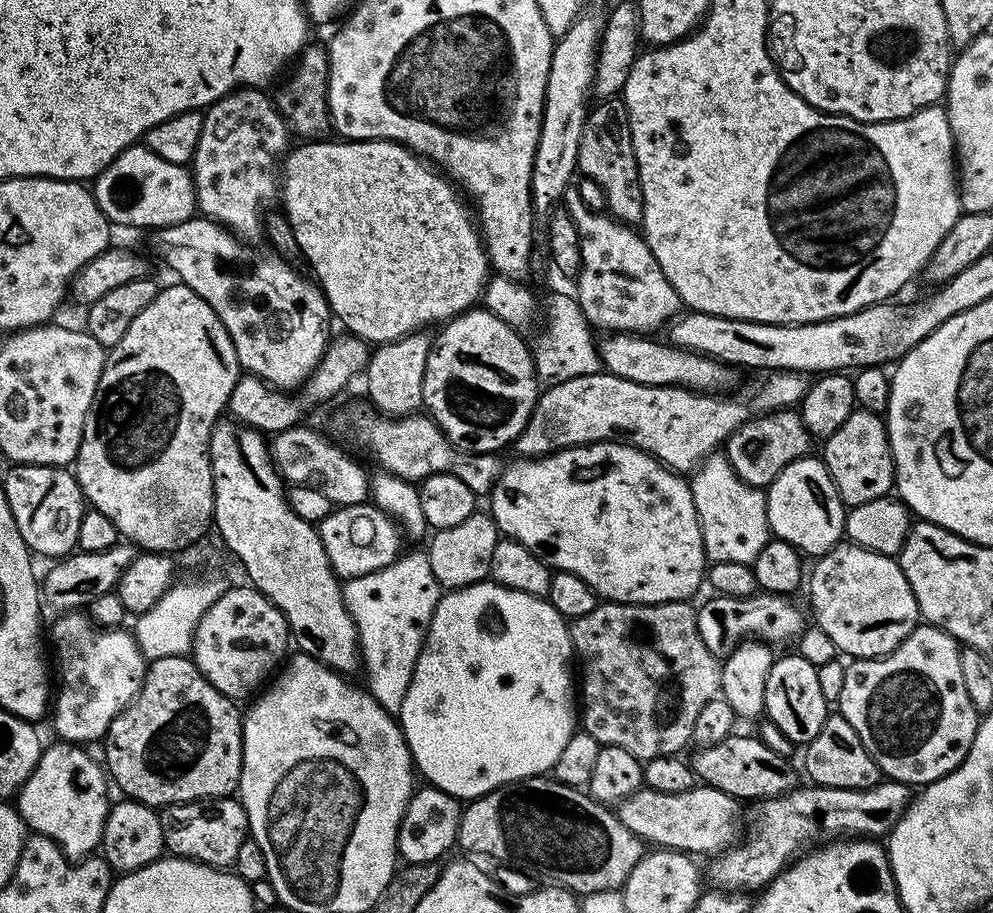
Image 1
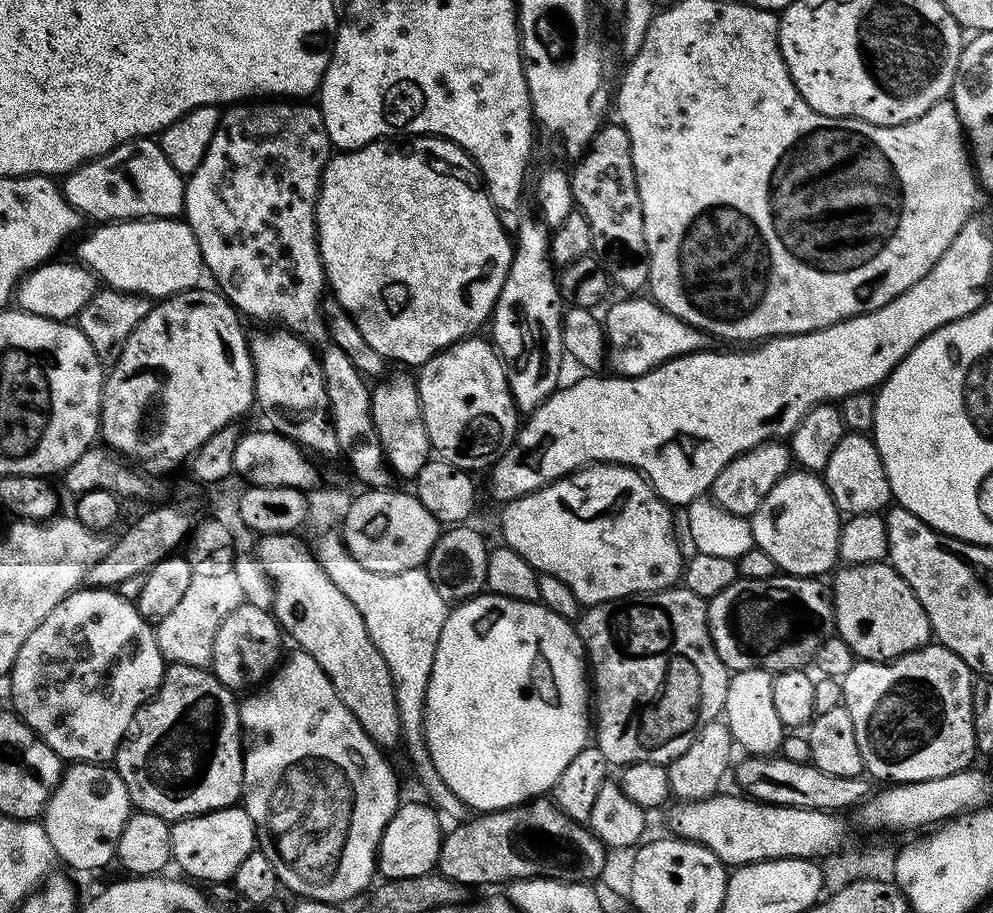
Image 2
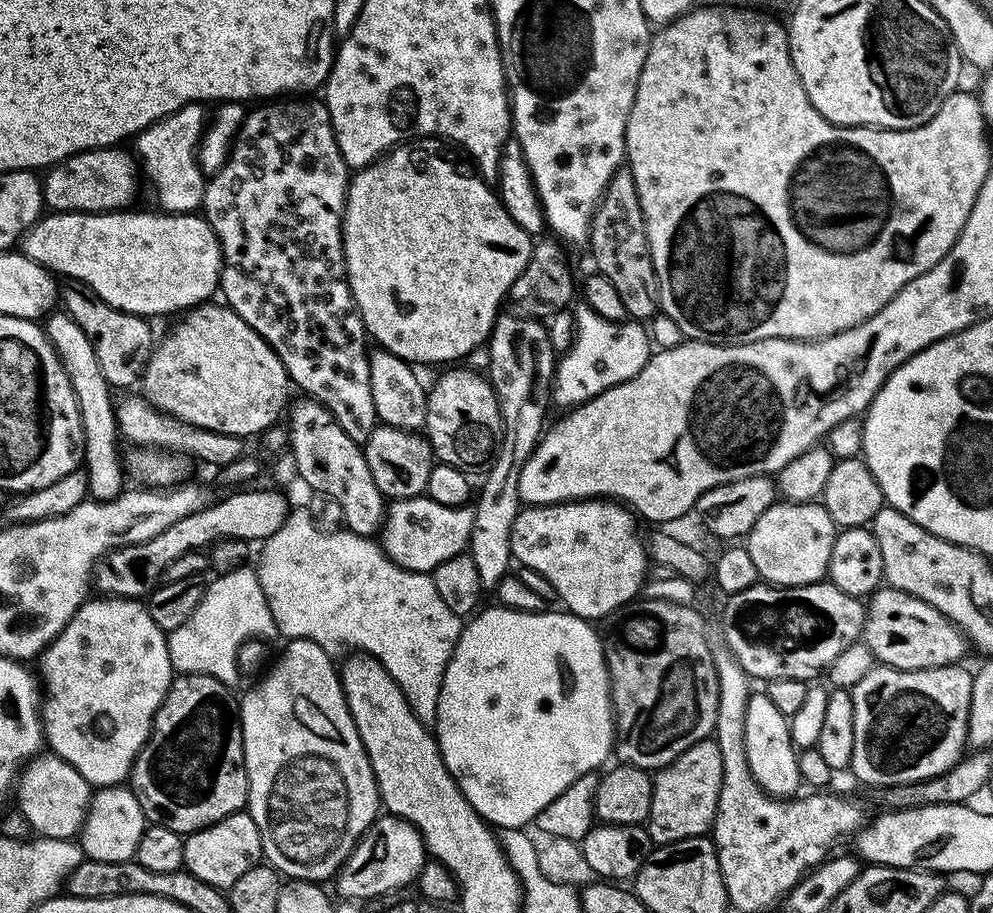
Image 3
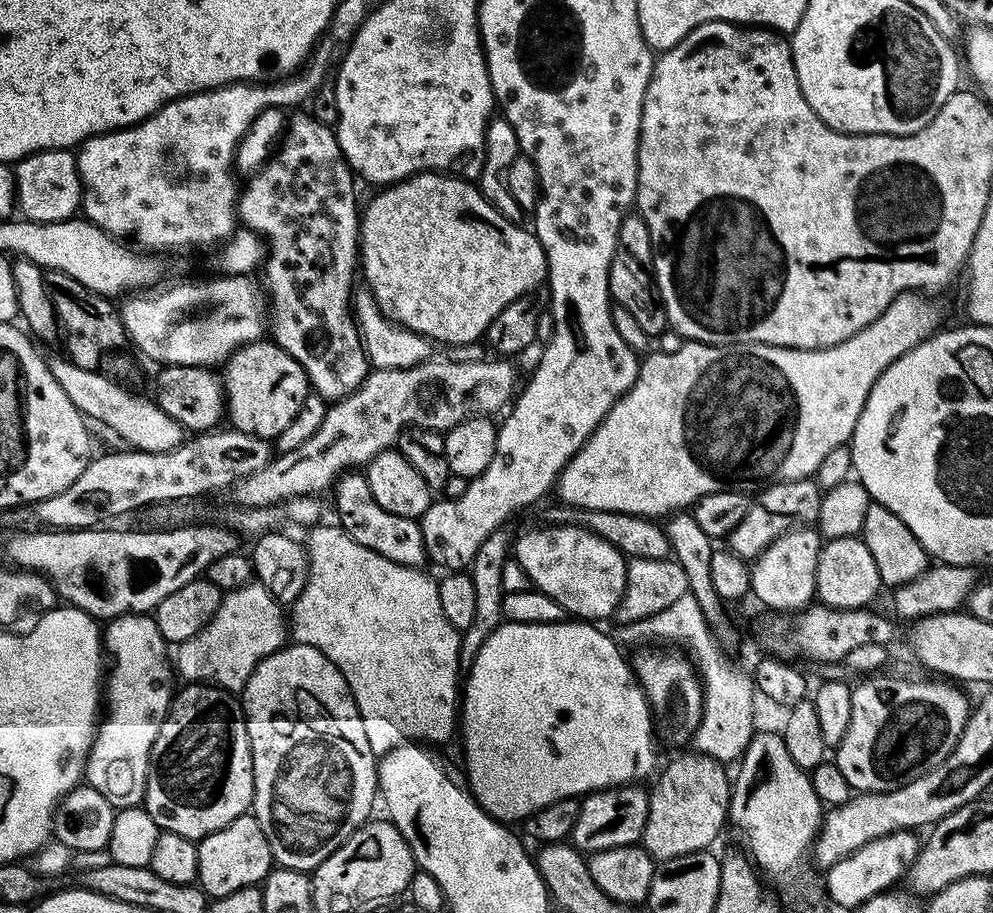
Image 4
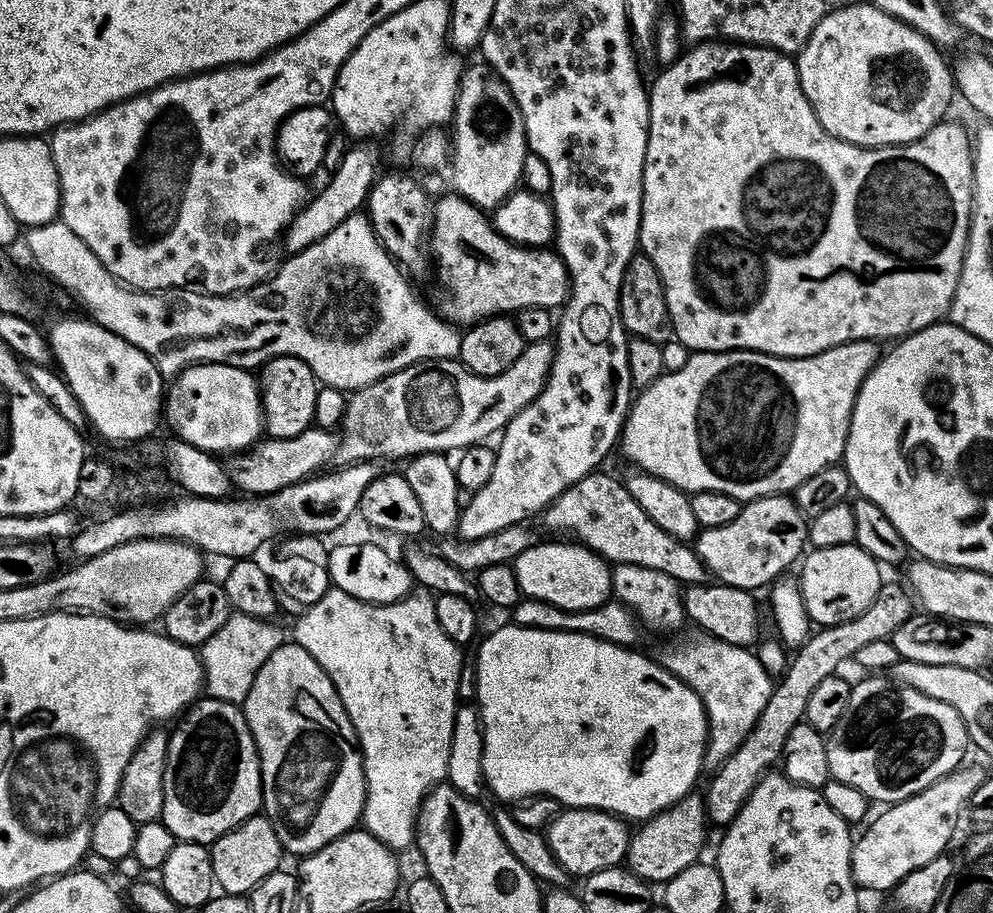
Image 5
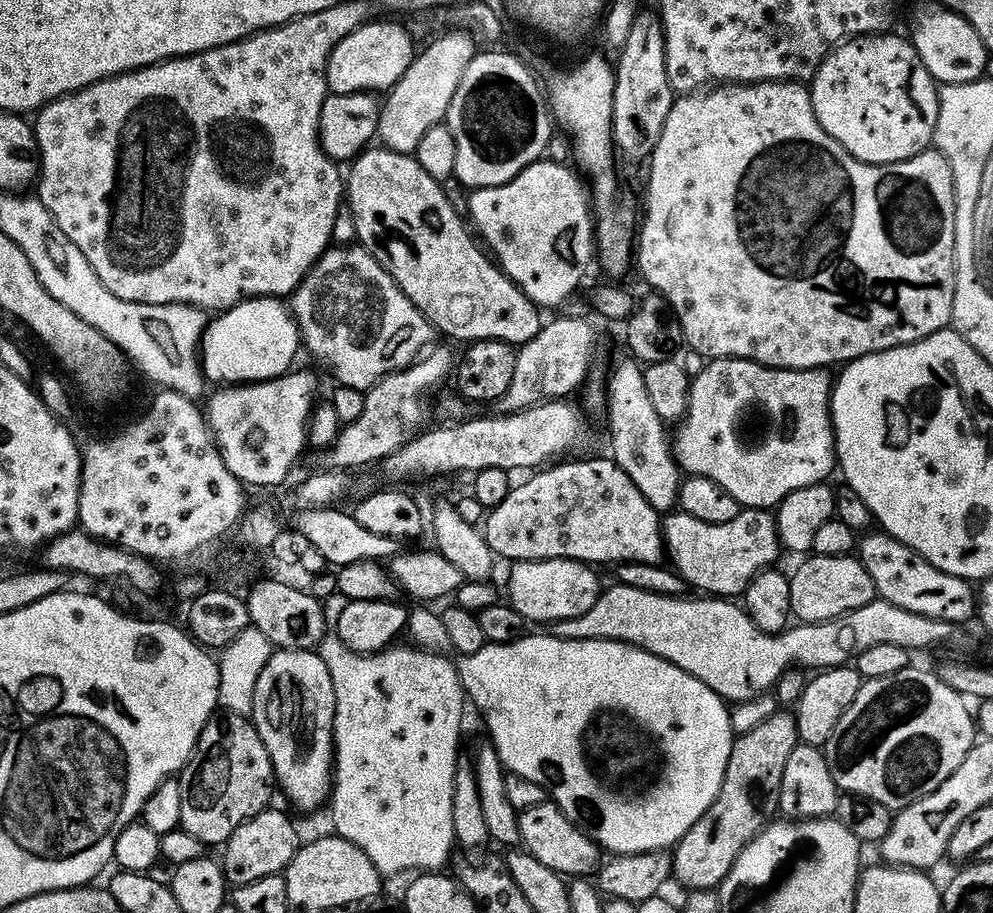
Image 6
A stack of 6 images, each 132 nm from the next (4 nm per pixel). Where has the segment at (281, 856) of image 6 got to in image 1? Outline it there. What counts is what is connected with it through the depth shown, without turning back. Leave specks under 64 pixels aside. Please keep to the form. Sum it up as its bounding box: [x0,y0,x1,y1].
[160,796,250,869]

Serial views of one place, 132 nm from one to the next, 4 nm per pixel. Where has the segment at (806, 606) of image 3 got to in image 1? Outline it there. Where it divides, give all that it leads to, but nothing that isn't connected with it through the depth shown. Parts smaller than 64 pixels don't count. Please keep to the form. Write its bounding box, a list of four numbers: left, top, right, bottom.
[696,590,806,658]

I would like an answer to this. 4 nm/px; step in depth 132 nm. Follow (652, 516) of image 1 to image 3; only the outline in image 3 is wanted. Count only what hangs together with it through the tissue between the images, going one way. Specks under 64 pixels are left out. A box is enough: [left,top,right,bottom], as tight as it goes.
[510,498,650,622]

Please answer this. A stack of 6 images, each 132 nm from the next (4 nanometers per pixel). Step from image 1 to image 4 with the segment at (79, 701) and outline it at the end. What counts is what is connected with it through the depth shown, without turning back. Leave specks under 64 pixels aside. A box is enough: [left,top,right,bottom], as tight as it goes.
[86,614,174,810]

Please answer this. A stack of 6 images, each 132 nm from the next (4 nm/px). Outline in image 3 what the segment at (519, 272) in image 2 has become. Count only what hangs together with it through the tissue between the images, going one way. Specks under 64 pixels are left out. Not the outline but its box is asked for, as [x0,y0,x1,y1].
[469,314,558,589]

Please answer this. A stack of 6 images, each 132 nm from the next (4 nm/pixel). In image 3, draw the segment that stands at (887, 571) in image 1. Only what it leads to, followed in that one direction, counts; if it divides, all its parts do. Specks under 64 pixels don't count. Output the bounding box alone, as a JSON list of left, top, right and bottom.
[862,586,970,670]

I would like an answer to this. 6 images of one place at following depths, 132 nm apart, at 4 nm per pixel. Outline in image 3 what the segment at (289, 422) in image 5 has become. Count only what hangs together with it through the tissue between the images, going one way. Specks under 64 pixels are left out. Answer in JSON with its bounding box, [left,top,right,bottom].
[142,302,290,438]

